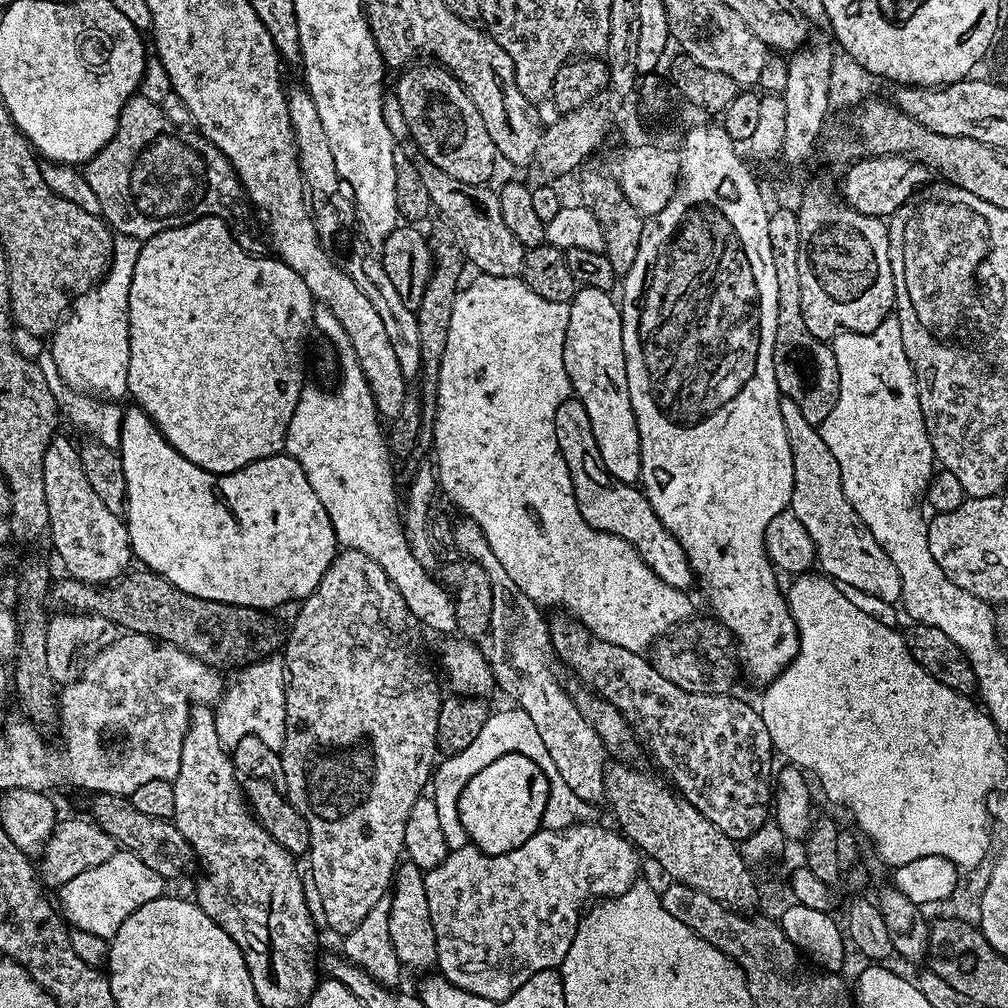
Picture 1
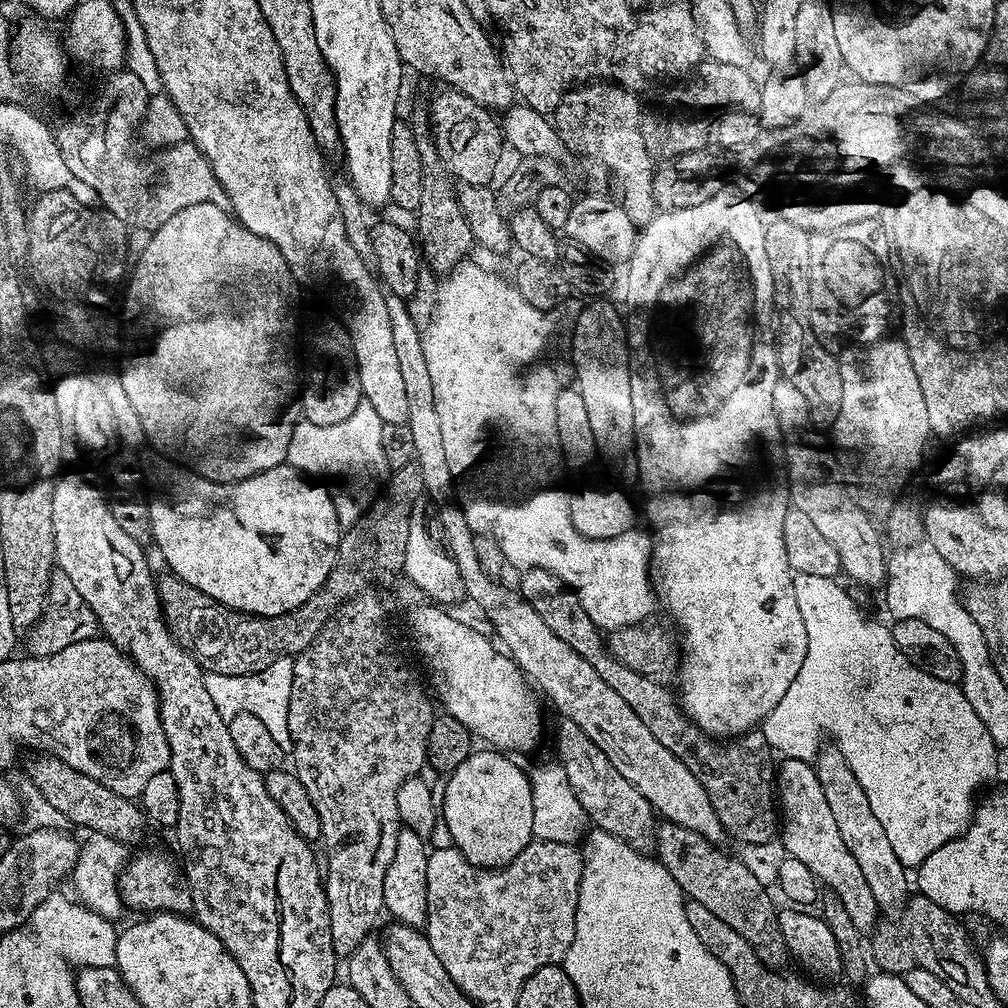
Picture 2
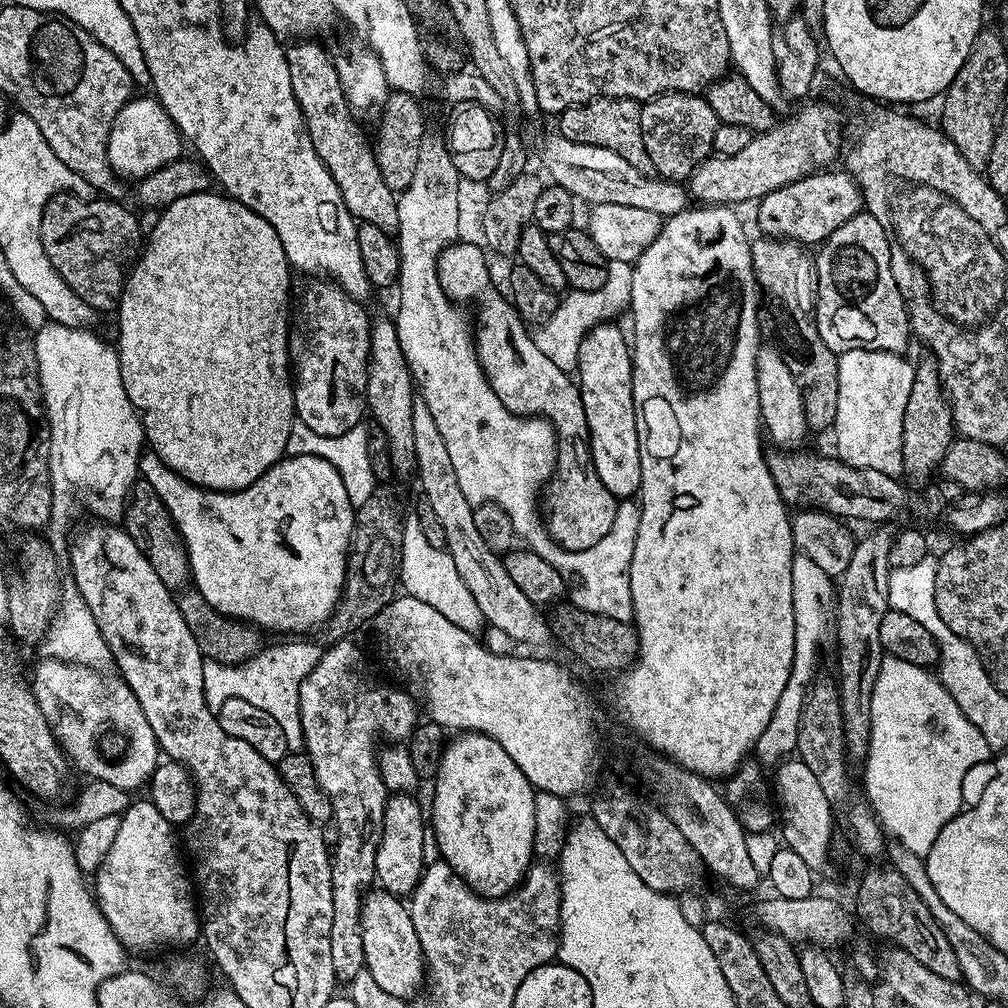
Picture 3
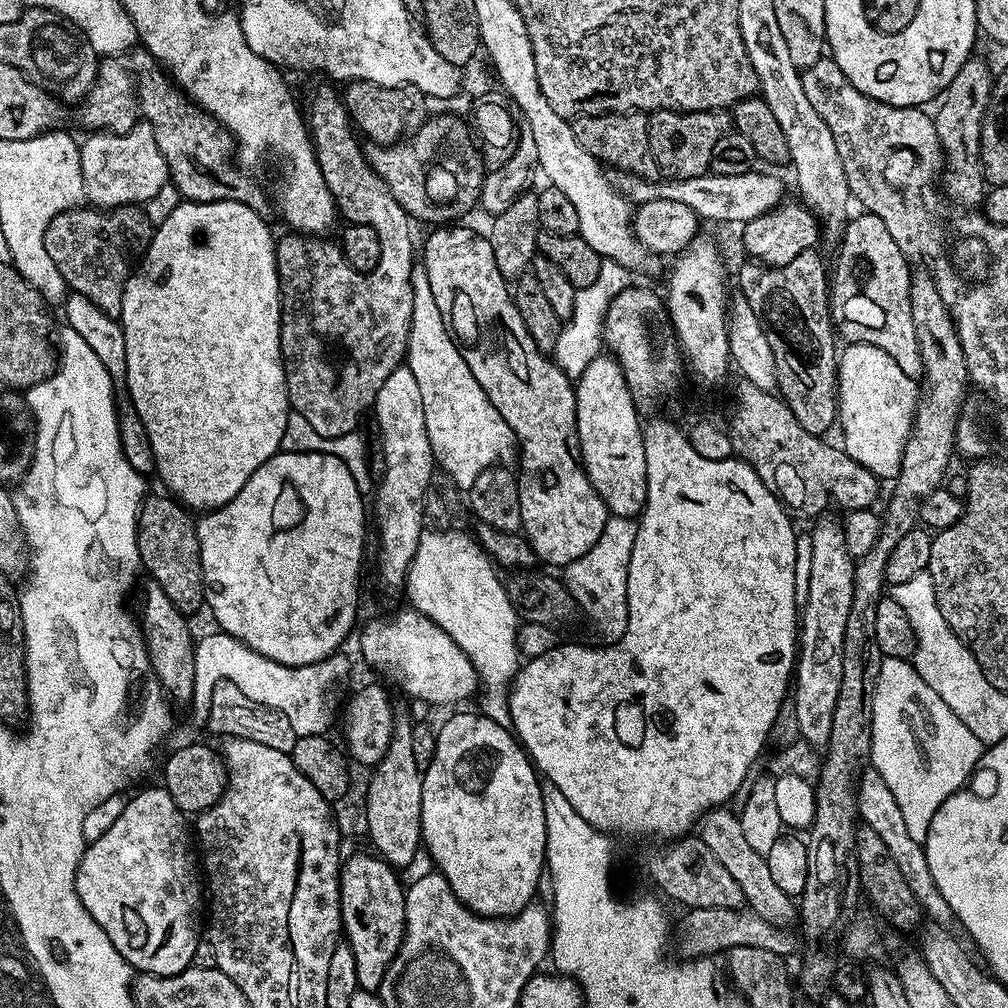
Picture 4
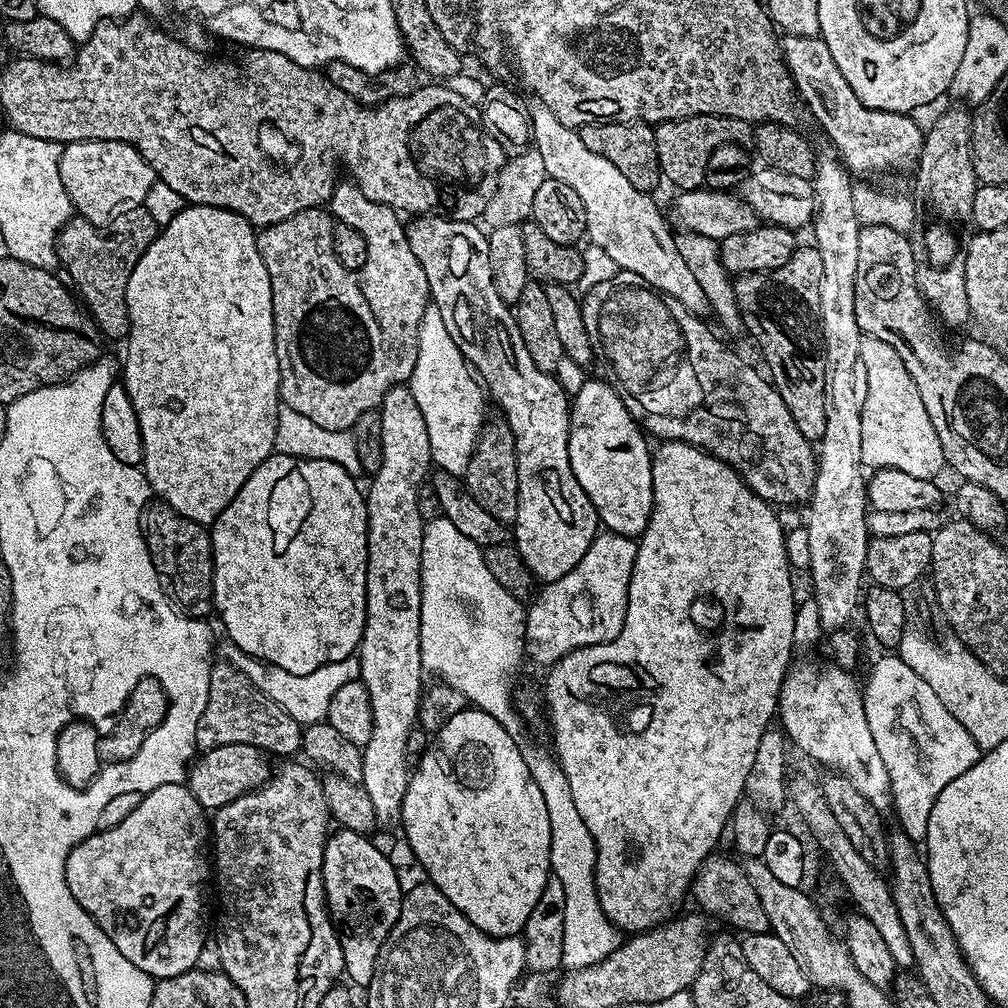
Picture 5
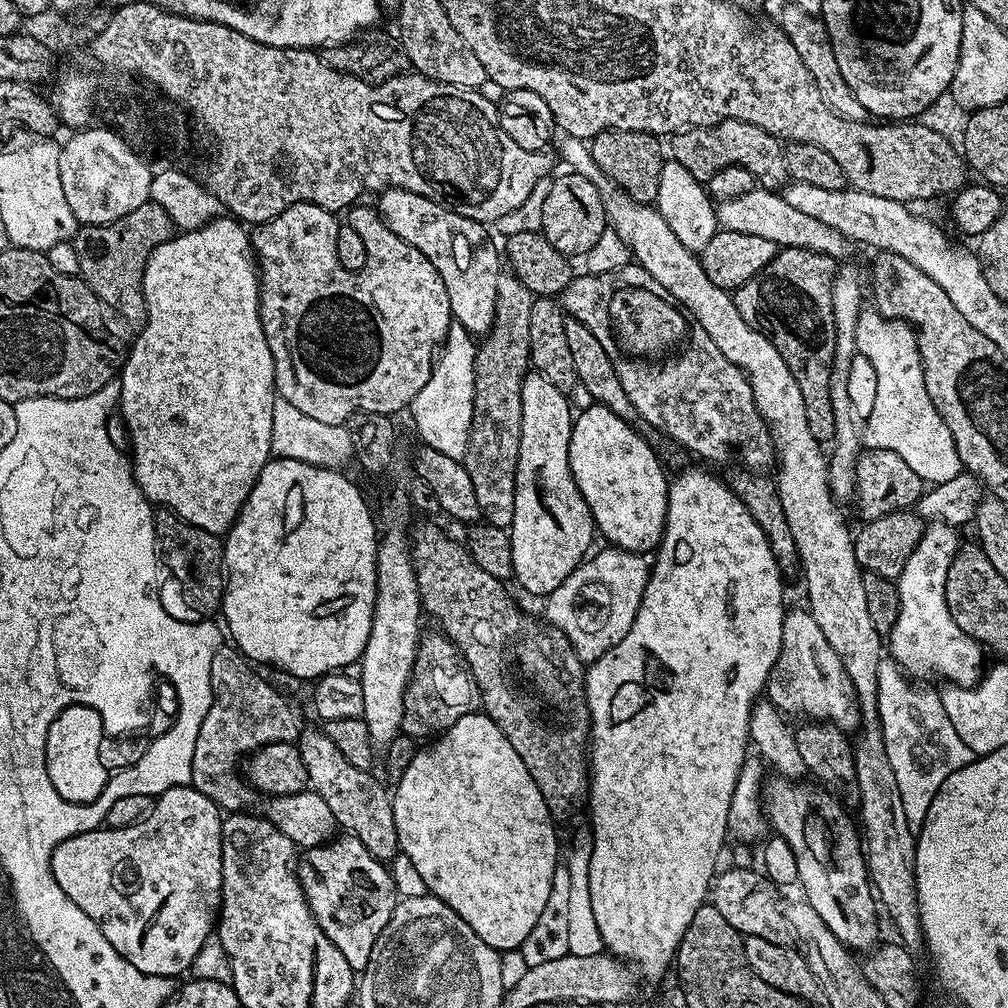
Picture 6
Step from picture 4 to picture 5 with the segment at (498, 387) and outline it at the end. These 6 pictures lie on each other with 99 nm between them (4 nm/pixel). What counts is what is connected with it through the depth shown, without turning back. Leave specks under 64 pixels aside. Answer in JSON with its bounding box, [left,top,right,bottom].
[406,214,598,584]

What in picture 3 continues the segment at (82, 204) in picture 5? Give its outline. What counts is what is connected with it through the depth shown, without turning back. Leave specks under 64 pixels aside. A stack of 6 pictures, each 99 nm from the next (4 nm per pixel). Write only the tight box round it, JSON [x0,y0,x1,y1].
[107,96,184,180]

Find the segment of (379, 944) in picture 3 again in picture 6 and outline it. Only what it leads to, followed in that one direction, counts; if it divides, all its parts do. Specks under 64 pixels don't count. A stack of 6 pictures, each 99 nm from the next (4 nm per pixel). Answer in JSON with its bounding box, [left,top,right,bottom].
[298,834,396,973]

